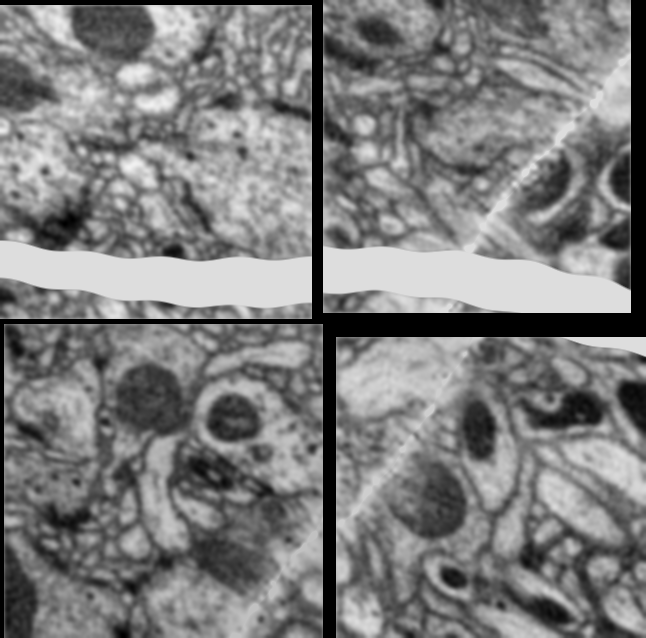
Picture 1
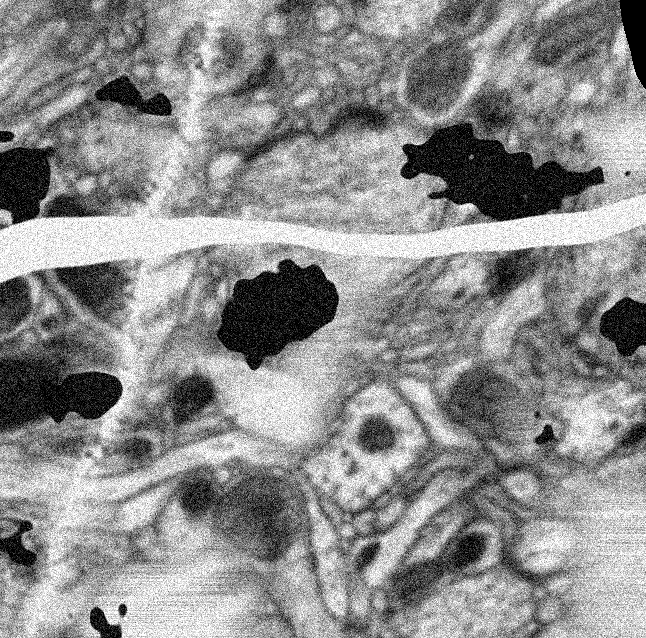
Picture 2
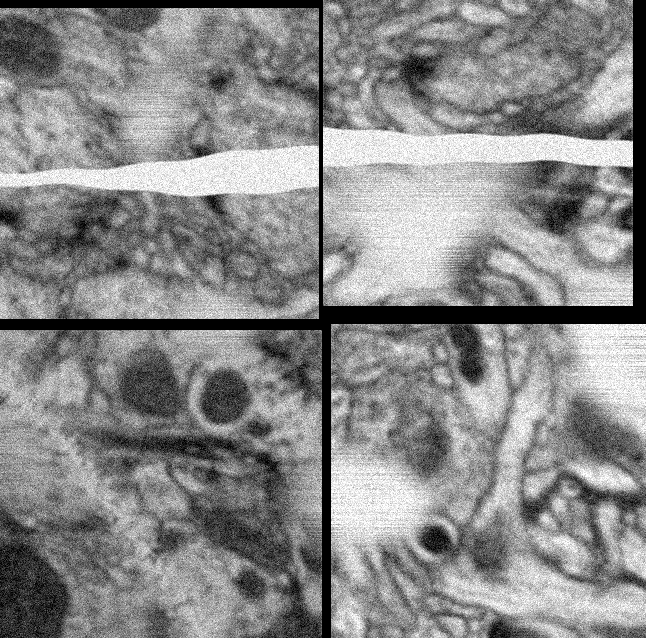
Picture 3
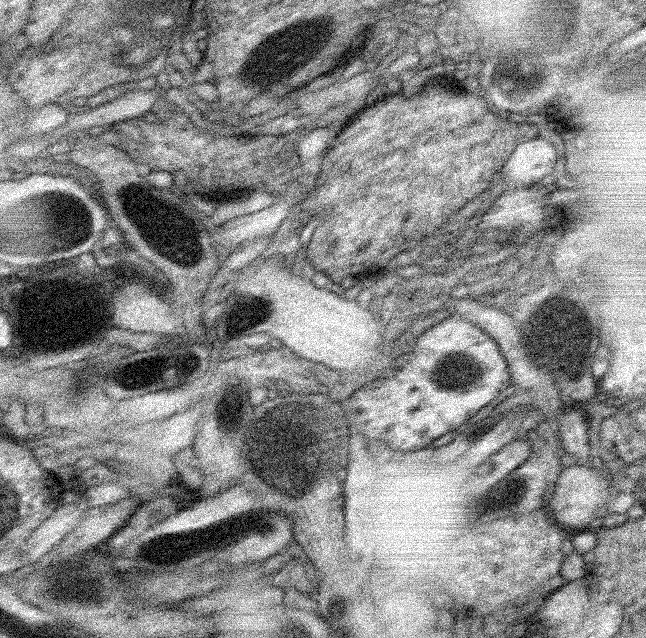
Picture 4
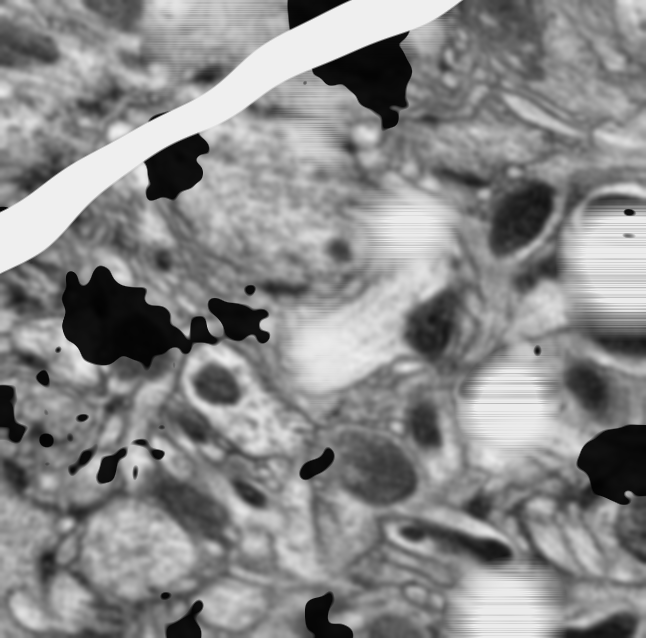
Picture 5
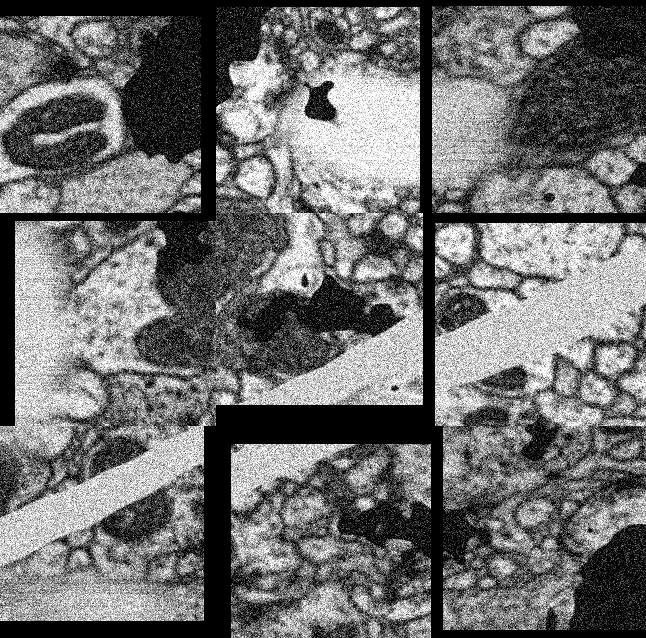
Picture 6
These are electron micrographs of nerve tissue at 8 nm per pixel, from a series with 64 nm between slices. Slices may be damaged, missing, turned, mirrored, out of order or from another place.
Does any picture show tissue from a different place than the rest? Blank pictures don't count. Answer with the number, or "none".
6

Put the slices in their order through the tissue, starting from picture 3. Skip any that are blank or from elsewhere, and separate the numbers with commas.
3, 1, 5, 4, 2

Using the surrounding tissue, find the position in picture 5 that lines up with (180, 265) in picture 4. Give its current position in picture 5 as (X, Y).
(507, 255)

